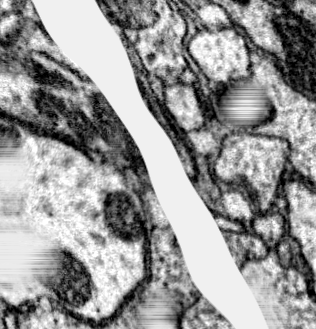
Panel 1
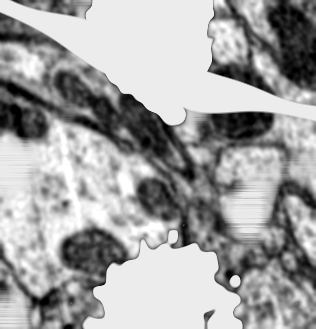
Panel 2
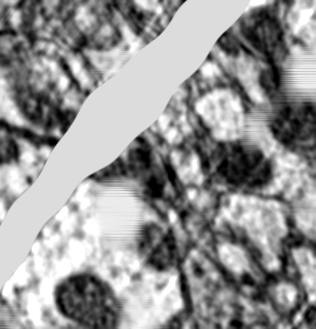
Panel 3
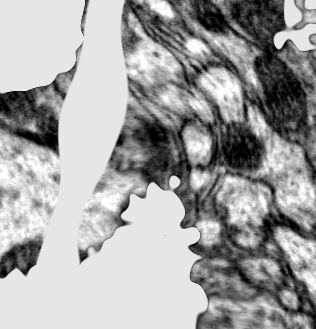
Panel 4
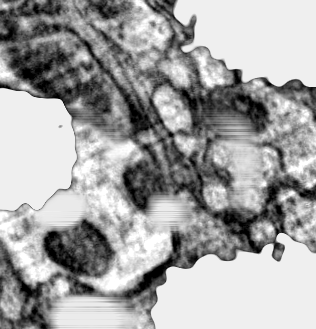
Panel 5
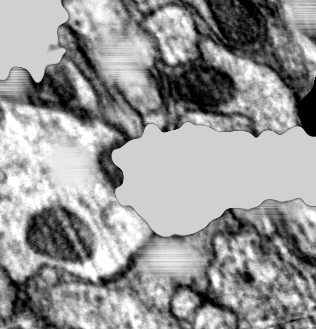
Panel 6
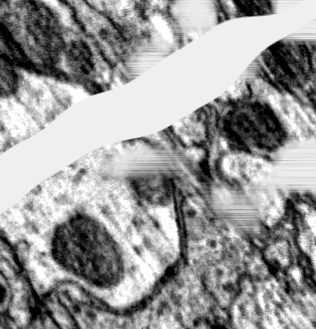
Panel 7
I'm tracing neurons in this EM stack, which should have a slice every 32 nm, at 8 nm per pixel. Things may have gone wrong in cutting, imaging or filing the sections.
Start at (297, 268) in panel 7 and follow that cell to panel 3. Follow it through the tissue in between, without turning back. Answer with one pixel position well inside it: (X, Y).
(301, 323)

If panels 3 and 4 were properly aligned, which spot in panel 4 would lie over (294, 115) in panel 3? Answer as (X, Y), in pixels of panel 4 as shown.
(282, 101)

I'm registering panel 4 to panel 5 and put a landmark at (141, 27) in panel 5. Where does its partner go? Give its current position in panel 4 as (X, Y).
(145, 57)

